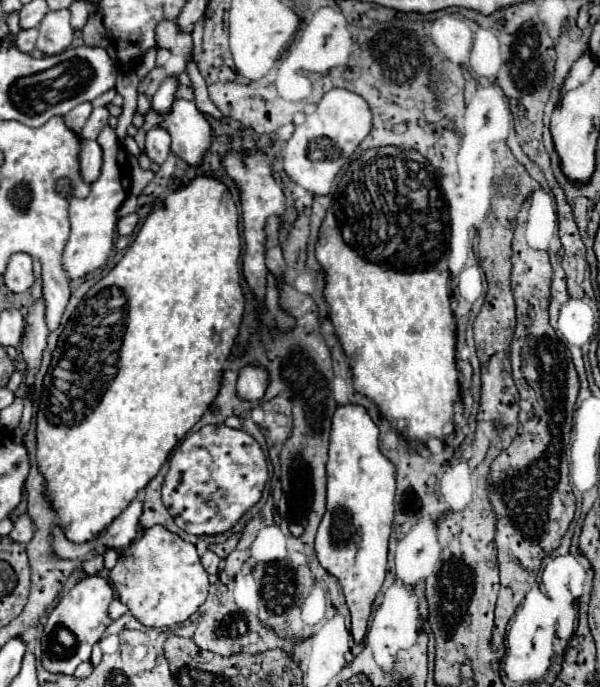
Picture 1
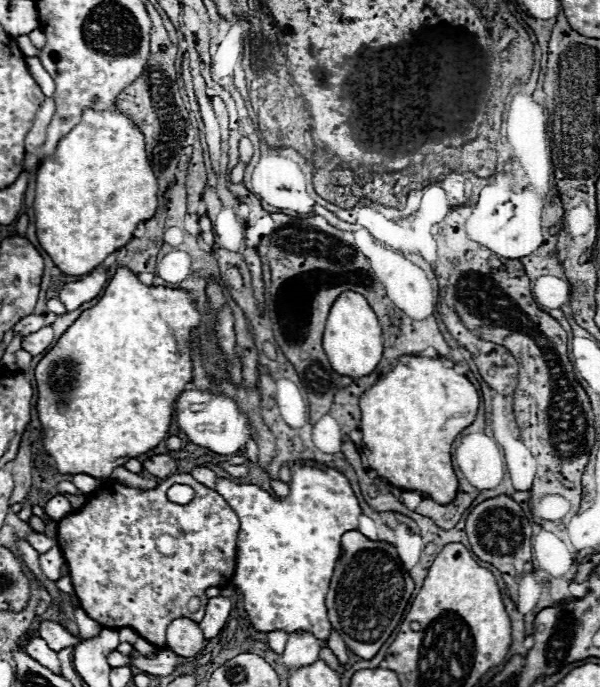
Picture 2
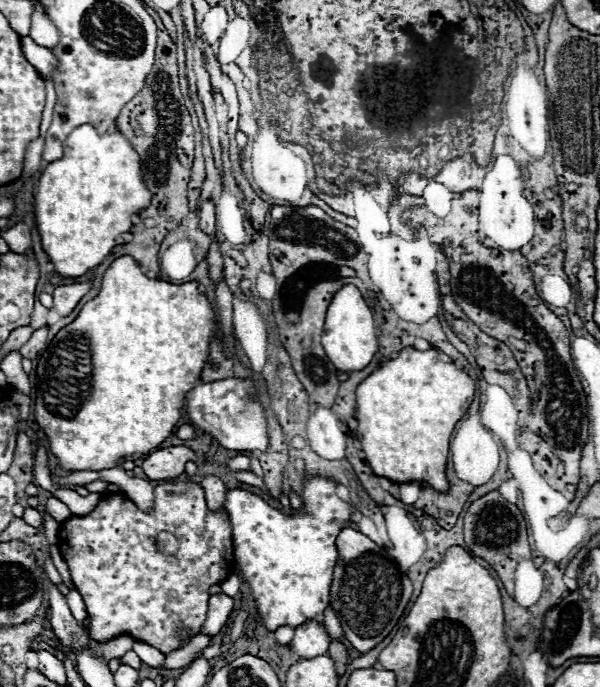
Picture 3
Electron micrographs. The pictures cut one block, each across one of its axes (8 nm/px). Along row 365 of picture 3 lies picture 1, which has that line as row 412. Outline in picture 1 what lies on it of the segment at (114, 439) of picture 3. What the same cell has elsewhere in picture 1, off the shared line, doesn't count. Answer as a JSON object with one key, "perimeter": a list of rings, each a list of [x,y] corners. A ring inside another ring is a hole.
{"perimeter":[[[196,176],[186,186],[178,186],[172,190],[160,206],[156,206],[144,220],[140,232],[136,234],[134,242],[128,246],[122,260],[112,268],[100,282],[96,282],[86,298],[84,308],[78,308],[76,314],[70,316],[68,324],[64,326],[58,346],[52,354],[50,370],[46,372],[42,396],[38,404],[38,450],[36,460],[40,466],[40,472],[46,478],[46,488],[50,502],[58,510],[60,526],[64,528],[64,534],[72,542],[86,542],[100,534],[108,524],[122,514],[122,510],[138,496],[140,490],[146,488],[146,484],[158,474],[160,466],[170,456],[172,448],[184,438],[184,434],[202,418],[202,414],[208,410],[208,406],[214,402],[214,398],[220,392],[222,386],[222,366],[234,346],[234,340],[238,336],[238,328],[244,314],[244,292],[240,286],[240,230],[238,230],[238,208],[236,202],[228,190],[228,186],[214,176]]]}

